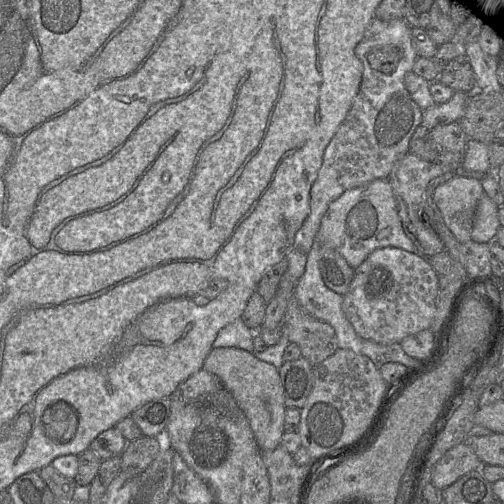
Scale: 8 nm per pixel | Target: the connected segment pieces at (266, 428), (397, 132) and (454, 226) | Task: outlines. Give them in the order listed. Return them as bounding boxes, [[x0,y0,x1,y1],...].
[[202,347,287,451],[261,18,423,327],[433,174,483,244]]

